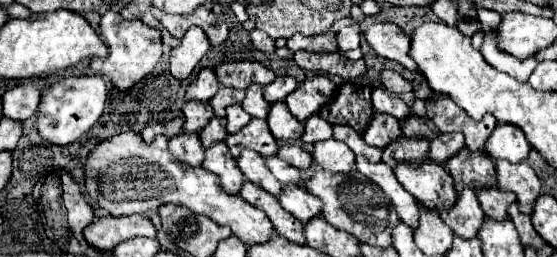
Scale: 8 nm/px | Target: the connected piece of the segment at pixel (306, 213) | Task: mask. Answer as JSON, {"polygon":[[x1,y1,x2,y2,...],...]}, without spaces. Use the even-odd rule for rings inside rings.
{"polygon":[[284,186,278,202,282,204,282,208,286,212,290,212,302,224,306,224,310,218,318,216,322,210,320,198,306,192,306,188,302,188,302,186]]}

